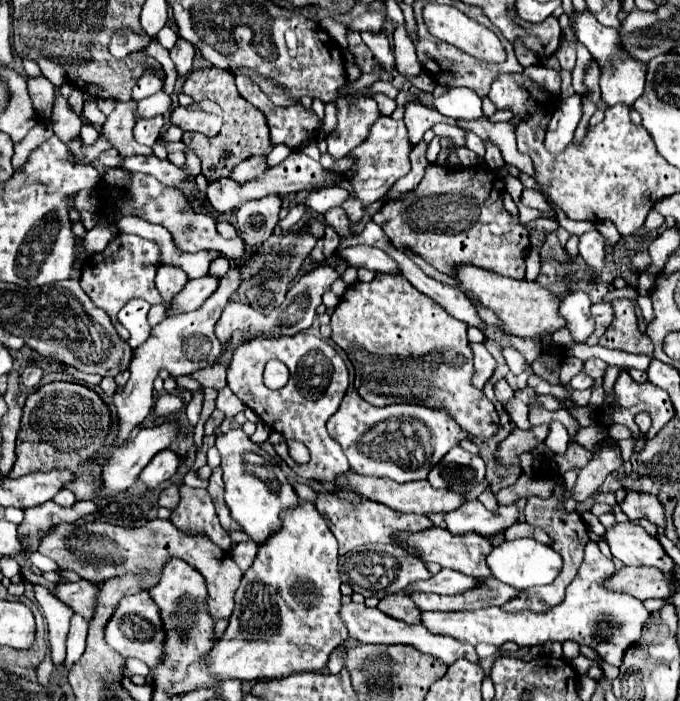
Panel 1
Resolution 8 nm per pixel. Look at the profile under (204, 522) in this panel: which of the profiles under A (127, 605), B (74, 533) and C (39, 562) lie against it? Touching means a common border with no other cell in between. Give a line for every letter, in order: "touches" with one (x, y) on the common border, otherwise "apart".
A: apart
B: touches (199, 532)
C: apart

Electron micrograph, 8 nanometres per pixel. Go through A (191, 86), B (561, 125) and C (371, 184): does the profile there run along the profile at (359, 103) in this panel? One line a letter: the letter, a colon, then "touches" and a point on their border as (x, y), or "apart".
A: apart
B: apart
C: touches (367, 136)

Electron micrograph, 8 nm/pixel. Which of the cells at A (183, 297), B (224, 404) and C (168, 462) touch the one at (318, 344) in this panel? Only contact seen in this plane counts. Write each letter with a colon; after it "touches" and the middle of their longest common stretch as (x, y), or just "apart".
A: apart
B: touches (237, 395)
C: apart

